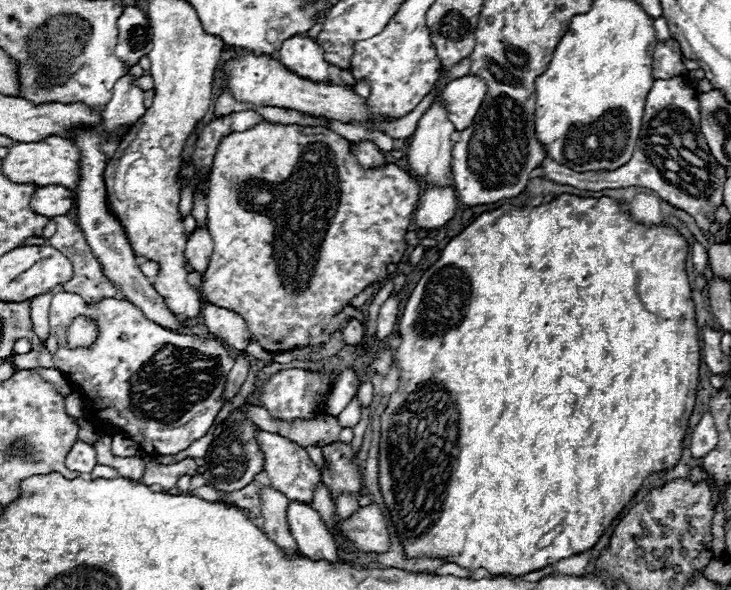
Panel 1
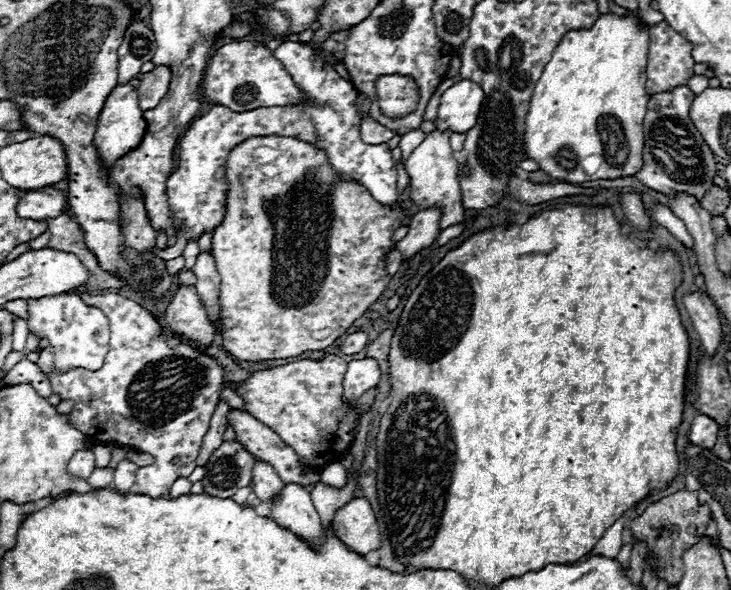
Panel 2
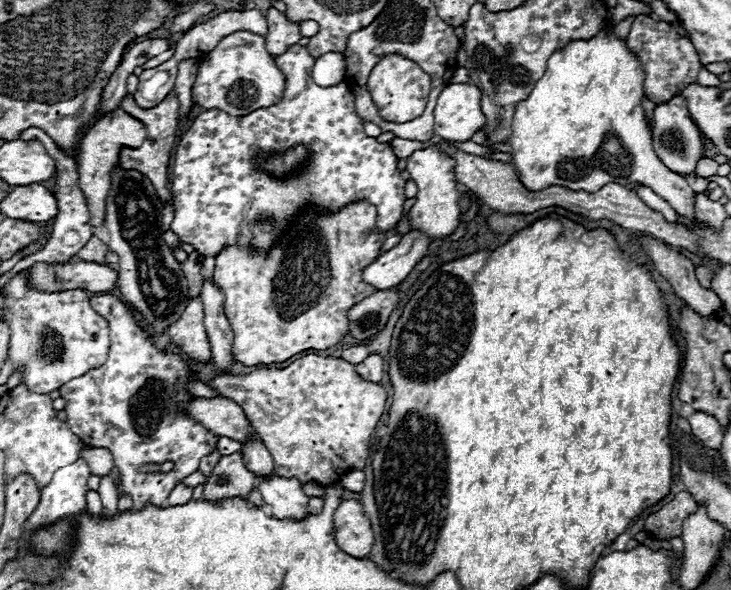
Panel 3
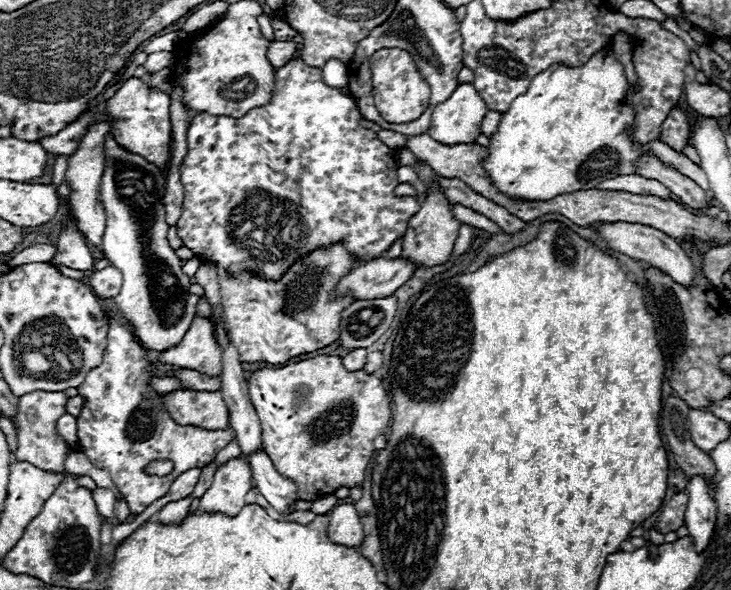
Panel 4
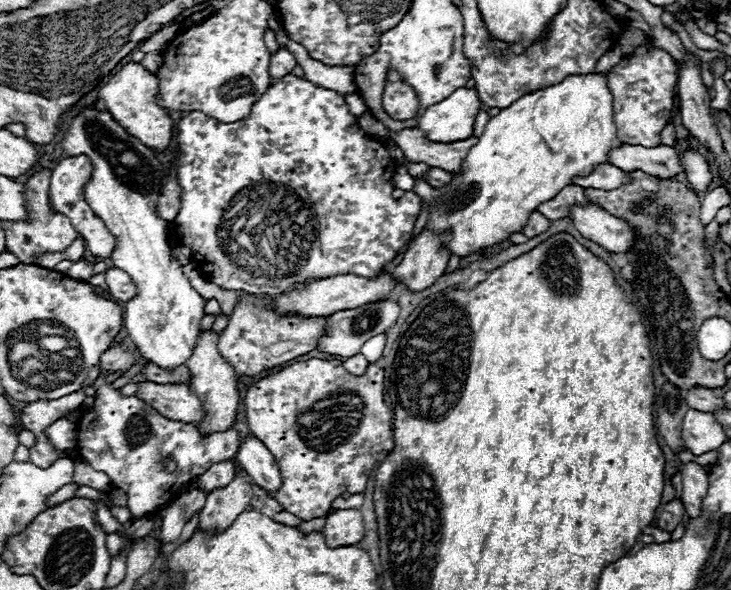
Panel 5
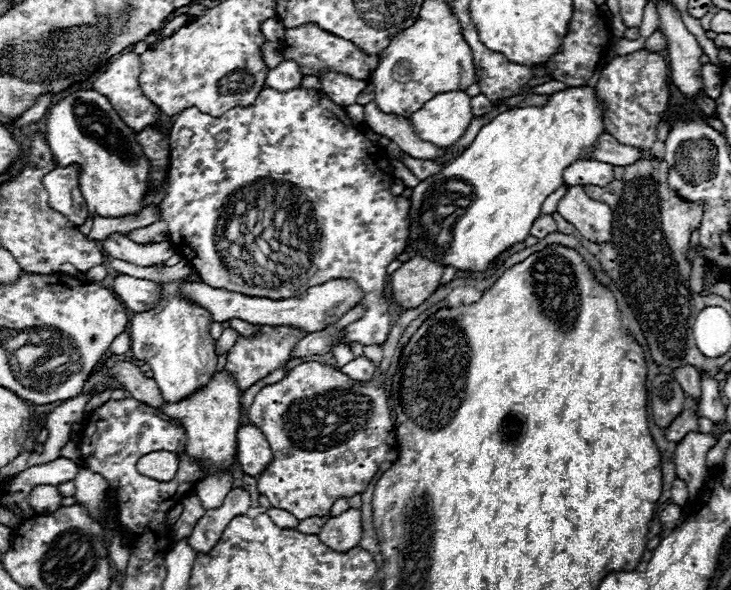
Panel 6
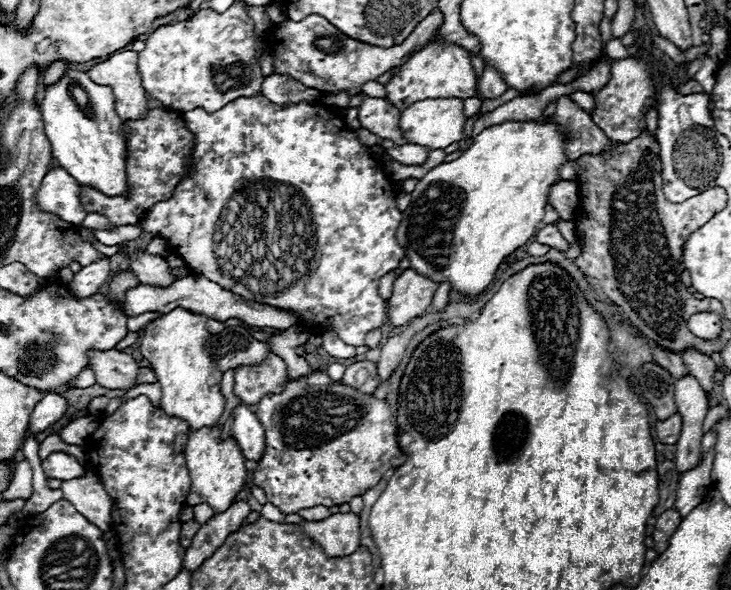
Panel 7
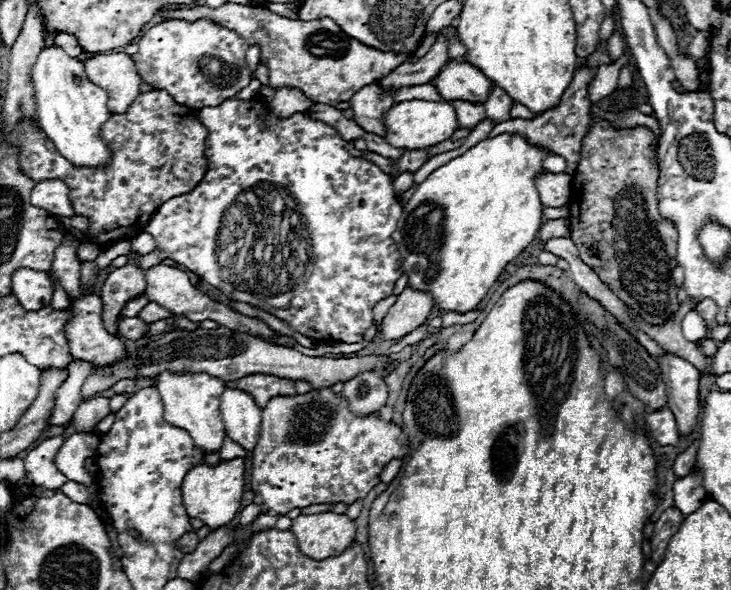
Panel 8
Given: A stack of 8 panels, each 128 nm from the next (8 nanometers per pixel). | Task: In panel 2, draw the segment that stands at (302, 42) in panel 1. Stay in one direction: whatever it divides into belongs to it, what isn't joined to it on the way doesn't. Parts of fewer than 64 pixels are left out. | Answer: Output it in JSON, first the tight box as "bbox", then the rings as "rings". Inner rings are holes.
{"bbox":[168,42,398,238],"rings":[[[282,42],[276,50],[274,56],[282,62],[282,66],[286,68],[286,72],[294,78],[294,82],[308,92],[308,96],[316,102],[316,106],[274,106],[274,108],[256,108],[256,110],[248,110],[248,112],[234,112],[226,106],[214,106],[208,114],[204,114],[202,118],[198,118],[196,122],[190,124],[190,128],[186,130],[186,134],[182,136],[180,144],[178,144],[178,168],[176,172],[168,178],[168,198],[170,198],[170,206],[172,206],[172,218],[174,218],[174,226],[176,230],[180,228],[180,224],[186,224],[186,238],[198,238],[204,230],[212,232],[224,218],[224,200],[226,200],[226,192],[228,192],[228,184],[224,178],[224,164],[228,158],[228,152],[240,144],[242,140],[250,138],[250,136],[270,136],[270,134],[280,134],[280,136],[298,136],[302,140],[308,140],[312,144],[318,144],[320,148],[324,148],[328,152],[328,160],[330,164],[342,172],[344,178],[348,180],[358,180],[360,184],[364,184],[370,194],[382,202],[382,204],[396,204],[398,198],[398,190],[396,190],[396,162],[392,160],[390,148],[388,146],[372,146],[362,142],[360,138],[360,118],[356,112],[356,88],[352,88],[350,82],[342,80],[336,70],[330,64],[324,64],[322,58],[308,46],[302,42]]]}

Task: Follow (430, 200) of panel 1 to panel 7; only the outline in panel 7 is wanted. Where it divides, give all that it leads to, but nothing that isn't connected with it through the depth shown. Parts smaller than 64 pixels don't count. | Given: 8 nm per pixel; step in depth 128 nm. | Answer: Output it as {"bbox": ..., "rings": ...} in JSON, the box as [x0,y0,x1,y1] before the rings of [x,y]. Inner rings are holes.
{"bbox":[122,276,300,330],"rings":[[[186,276],[182,280],[176,280],[170,286],[148,286],[148,284],[138,284],[134,288],[128,288],[124,294],[124,304],[122,304],[122,312],[126,316],[138,316],[144,312],[170,312],[174,308],[186,308],[190,312],[196,314],[206,314],[212,320],[220,320],[226,322],[228,318],[238,318],[250,326],[256,328],[274,328],[274,330],[286,330],[290,326],[298,326],[300,324],[300,316],[288,310],[280,310],[268,304],[258,304],[252,300],[242,298],[240,294],[234,294],[230,290],[220,288],[218,284],[202,278],[202,276]]]}

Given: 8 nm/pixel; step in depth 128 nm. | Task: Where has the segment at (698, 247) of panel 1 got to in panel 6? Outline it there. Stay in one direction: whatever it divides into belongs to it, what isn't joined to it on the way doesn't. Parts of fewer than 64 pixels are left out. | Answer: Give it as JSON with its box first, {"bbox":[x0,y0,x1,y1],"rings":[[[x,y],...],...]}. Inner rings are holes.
{"bbox":[564,160,614,186],"rings":[[[578,160],[570,164],[564,172],[564,182],[568,186],[606,186],[614,178],[614,168],[612,164],[598,162],[598,160]]]}

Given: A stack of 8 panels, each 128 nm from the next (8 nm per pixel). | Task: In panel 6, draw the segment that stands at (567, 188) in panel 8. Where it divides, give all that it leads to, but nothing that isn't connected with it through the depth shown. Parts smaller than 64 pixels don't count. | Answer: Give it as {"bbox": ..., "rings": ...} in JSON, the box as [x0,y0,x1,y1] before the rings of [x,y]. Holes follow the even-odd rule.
{"bbox":[558,186,612,244],"rings":[[[570,186],[558,202],[558,212],[574,224],[578,234],[594,244],[612,242],[612,210],[586,196],[582,186]]]}

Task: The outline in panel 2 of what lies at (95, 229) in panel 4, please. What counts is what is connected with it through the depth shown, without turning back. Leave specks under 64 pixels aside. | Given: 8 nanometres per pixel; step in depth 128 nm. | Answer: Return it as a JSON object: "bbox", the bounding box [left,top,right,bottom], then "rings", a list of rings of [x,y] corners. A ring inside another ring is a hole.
{"bbox":[94,84,146,172],"rings":[[[118,84],[104,102],[104,108],[102,108],[98,124],[96,124],[96,134],[94,134],[94,146],[100,154],[100,158],[104,160],[106,170],[110,172],[110,168],[112,168],[114,160],[118,160],[118,156],[124,156],[130,148],[136,148],[142,142],[144,134],[146,134],[146,120],[144,120],[144,112],[138,106],[136,88],[132,84]]]}

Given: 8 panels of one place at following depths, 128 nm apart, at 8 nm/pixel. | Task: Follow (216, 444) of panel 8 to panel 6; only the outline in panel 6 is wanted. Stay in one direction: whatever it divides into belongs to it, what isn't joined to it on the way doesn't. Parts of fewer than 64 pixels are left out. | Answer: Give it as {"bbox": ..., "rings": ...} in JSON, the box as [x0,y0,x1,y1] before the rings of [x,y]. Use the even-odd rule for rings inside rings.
{"bbox":[128,280,216,402],"rings":[[[184,280],[168,284],[160,282],[160,302],[152,310],[136,312],[128,324],[130,348],[134,356],[150,364],[158,388],[170,402],[190,396],[198,386],[206,384],[216,370],[214,340],[210,336],[212,314],[206,308],[182,298],[178,294],[182,284]]]}

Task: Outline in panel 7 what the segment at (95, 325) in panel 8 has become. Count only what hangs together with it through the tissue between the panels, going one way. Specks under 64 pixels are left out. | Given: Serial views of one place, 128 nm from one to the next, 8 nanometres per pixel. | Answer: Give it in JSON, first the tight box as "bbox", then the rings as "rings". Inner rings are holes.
{"bbox":[90,350,140,390],"rings":[[[118,350],[90,352],[90,368],[96,372],[96,382],[100,386],[114,390],[134,388],[140,372],[136,360]]]}

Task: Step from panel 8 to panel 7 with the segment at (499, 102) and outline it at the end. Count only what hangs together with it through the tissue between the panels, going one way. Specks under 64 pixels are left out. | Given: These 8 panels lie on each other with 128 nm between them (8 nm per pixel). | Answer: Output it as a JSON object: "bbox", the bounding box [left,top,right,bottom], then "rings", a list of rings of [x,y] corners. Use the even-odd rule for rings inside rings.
{"bbox":[480,64,508,98],"rings":[[[486,64],[482,80],[480,80],[480,96],[482,98],[498,98],[506,90],[508,90],[508,84],[502,78],[502,74],[496,68],[492,68],[490,64]]]}

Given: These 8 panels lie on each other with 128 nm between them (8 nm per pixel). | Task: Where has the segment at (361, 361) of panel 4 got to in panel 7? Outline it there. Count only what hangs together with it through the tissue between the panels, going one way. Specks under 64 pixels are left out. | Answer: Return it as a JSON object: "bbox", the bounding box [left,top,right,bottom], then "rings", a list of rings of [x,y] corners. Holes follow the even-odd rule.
{"bbox":[342,360,380,394],"rings":[[[362,360],[346,366],[346,372],[342,376],[344,384],[350,384],[352,388],[358,388],[358,392],[374,394],[376,386],[380,384],[380,376],[376,372],[376,362]]]}

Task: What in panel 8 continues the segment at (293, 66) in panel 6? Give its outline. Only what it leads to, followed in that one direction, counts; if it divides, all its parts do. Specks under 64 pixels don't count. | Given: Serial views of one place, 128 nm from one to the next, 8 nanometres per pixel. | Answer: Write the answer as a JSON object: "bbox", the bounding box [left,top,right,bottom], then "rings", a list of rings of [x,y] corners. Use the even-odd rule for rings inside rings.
{"bbox":[270,88,314,116],"rings":[[[276,88],[270,108],[276,116],[292,116],[294,112],[306,112],[314,102],[306,98],[298,88]]]}

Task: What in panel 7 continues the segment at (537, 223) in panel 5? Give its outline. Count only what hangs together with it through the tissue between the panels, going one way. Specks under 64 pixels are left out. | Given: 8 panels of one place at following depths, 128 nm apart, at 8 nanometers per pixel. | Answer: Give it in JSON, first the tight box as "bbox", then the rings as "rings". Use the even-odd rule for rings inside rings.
{"bbox":[536,224,568,250],"rings":[[[546,224],[544,228],[540,228],[536,232],[536,242],[540,244],[546,244],[546,246],[554,246],[554,248],[560,248],[560,250],[568,250],[568,242],[562,238],[562,234],[558,232],[556,224]]]}

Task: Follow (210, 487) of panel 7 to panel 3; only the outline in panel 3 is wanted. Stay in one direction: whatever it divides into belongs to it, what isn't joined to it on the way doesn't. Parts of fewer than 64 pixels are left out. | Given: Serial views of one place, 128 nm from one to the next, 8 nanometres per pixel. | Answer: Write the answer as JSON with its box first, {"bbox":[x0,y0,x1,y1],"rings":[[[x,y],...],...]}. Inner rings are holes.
{"bbox":[168,296,210,362],"rings":[[[200,296],[190,298],[182,316],[168,328],[172,342],[194,362],[208,362],[210,360],[210,342],[204,328],[204,312]]]}

